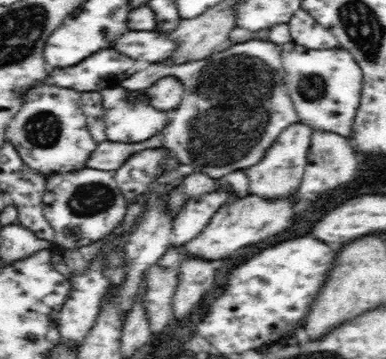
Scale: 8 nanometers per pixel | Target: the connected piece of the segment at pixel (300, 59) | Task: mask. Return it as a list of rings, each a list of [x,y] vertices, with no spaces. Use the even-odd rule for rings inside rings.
[[[293,40],[280,45],[285,84],[299,122],[343,137],[352,133],[354,118],[361,102],[361,67],[344,48],[308,49]]]

